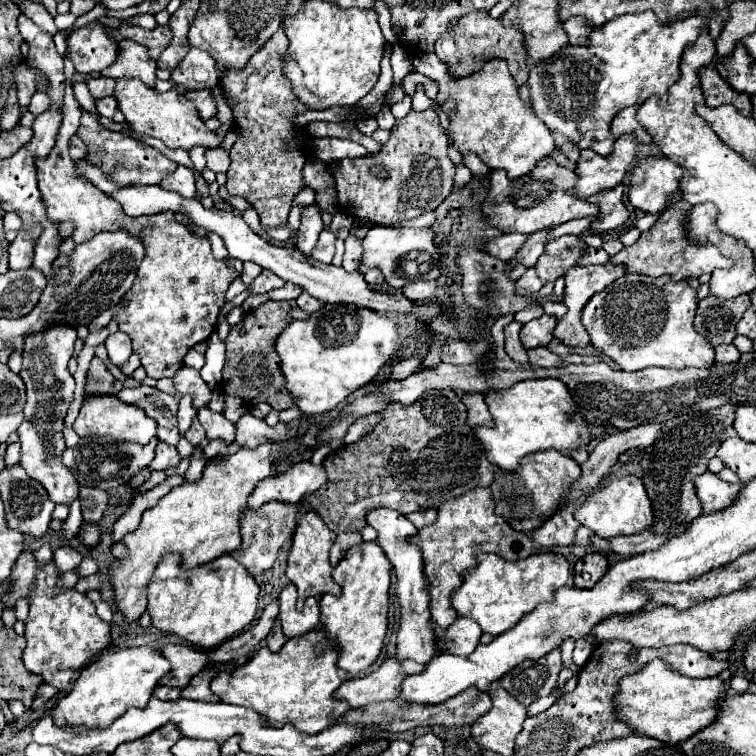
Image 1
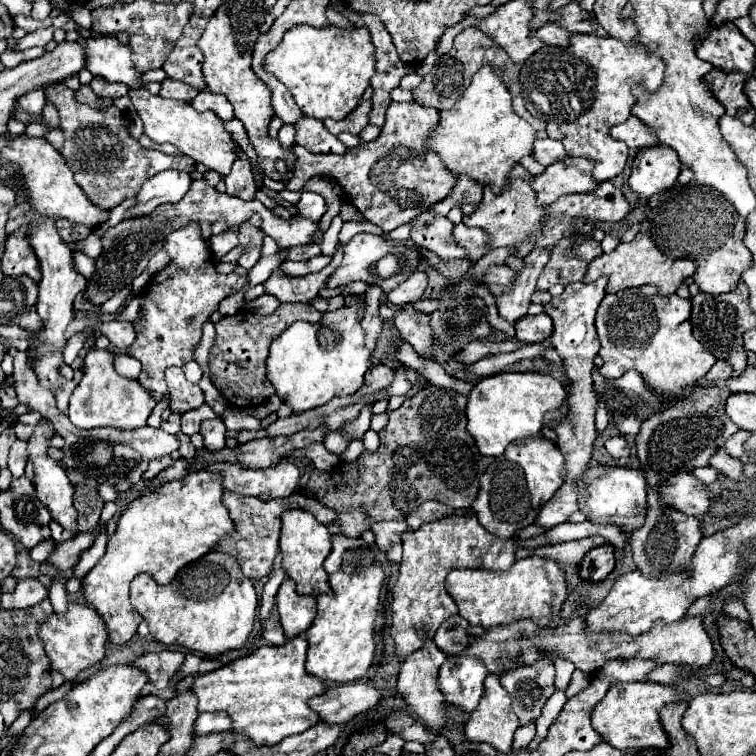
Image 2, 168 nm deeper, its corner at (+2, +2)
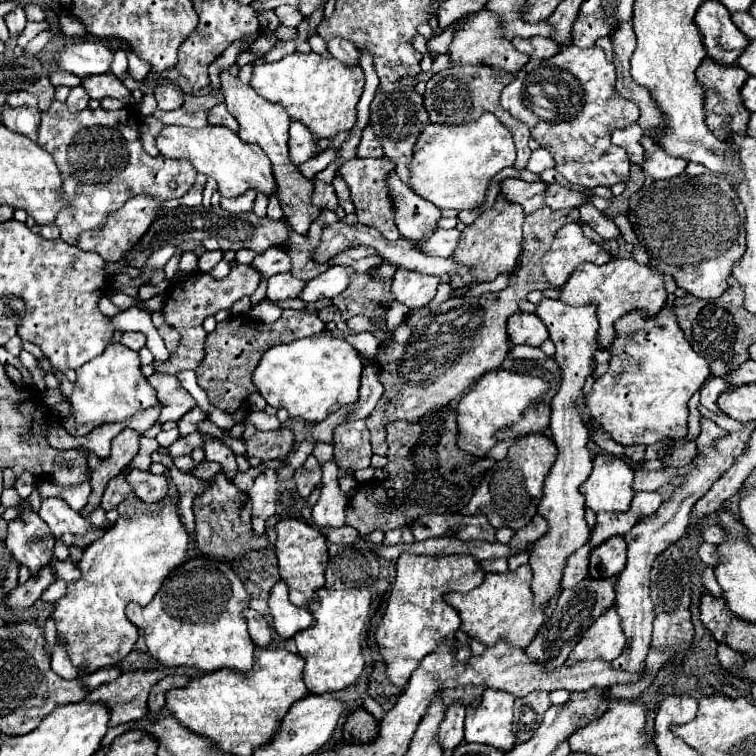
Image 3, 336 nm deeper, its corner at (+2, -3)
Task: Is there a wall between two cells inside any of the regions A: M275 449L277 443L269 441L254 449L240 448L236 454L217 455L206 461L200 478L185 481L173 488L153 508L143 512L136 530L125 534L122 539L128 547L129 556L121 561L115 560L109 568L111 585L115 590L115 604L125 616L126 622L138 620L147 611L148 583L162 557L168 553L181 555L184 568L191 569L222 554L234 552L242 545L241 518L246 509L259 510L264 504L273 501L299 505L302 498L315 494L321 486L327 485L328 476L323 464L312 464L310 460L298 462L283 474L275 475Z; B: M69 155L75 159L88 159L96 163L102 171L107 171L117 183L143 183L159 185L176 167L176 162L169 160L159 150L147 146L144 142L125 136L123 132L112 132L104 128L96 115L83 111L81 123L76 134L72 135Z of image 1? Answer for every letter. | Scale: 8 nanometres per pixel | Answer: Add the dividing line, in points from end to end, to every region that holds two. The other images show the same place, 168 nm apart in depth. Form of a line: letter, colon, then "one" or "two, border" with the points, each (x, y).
A: two, border (274, 475), (266, 477), (251, 492), (248, 499), (250, 507)
B: two, border (77, 133), (89, 147), (86, 155), (87, 158)

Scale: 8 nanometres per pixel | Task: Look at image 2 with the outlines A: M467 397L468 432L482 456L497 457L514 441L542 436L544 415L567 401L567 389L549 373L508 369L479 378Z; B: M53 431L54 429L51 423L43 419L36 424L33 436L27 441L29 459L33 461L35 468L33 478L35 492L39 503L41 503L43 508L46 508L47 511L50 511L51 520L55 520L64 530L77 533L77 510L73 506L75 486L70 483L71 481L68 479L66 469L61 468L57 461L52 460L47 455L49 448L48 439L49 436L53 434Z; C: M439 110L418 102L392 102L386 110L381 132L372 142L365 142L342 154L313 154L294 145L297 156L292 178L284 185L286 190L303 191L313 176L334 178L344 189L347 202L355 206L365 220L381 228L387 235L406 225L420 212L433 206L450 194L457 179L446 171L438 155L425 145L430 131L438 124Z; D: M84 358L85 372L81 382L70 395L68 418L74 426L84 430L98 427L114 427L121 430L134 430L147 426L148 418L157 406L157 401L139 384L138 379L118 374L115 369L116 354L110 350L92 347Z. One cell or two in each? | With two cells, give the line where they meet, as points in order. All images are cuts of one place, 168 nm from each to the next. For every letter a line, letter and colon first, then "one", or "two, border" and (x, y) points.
A: one
B: one
C: one
D: one

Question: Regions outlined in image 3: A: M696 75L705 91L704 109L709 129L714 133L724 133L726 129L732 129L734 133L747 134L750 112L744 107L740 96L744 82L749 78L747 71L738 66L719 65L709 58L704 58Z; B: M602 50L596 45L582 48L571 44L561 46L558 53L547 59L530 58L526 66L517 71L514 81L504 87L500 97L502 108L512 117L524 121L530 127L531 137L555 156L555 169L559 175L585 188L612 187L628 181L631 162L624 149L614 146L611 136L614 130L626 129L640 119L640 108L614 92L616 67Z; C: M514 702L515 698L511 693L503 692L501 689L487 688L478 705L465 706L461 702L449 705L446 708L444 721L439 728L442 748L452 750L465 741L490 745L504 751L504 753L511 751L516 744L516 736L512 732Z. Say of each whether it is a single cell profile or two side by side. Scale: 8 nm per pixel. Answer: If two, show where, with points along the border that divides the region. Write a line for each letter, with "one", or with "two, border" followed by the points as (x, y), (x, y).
A: one
B: one
C: two, border (465, 706), (464, 723), (464, 740)

